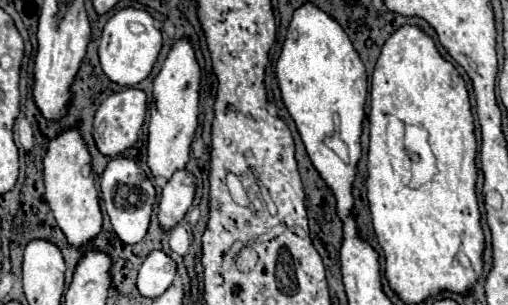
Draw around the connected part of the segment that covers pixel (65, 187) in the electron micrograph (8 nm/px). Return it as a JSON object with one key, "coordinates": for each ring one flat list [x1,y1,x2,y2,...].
{"coordinates":[[80,127,62,129,50,143,44,157,44,199,50,205,56,223,64,231,70,245,84,245,94,239,102,229,102,213,98,205,98,191,94,185,94,175,90,169,92,157,80,135]]}

